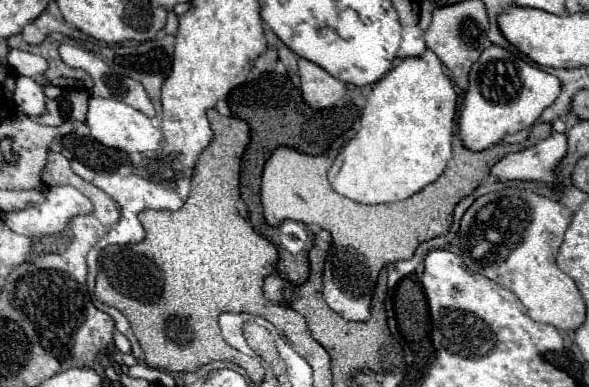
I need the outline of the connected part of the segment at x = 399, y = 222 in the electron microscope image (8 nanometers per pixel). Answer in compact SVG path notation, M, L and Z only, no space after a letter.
M453 137L453 157L437 181L429 183L429 187L421 189L413 199L405 199L405 203L363 205L333 191L327 181L331 163L333 159L329 155L313 157L289 147L275 149L263 169L263 215L269 225L281 225L293 219L331 231L333 245L343 249L343 257L327 257L325 265L329 271L323 273L323 297L327 305L347 321L367 321L379 271L387 263L411 259L419 243L447 235L455 205L477 189L491 167L481 167L481 163L477 163L477 151L469 151L459 137Z

